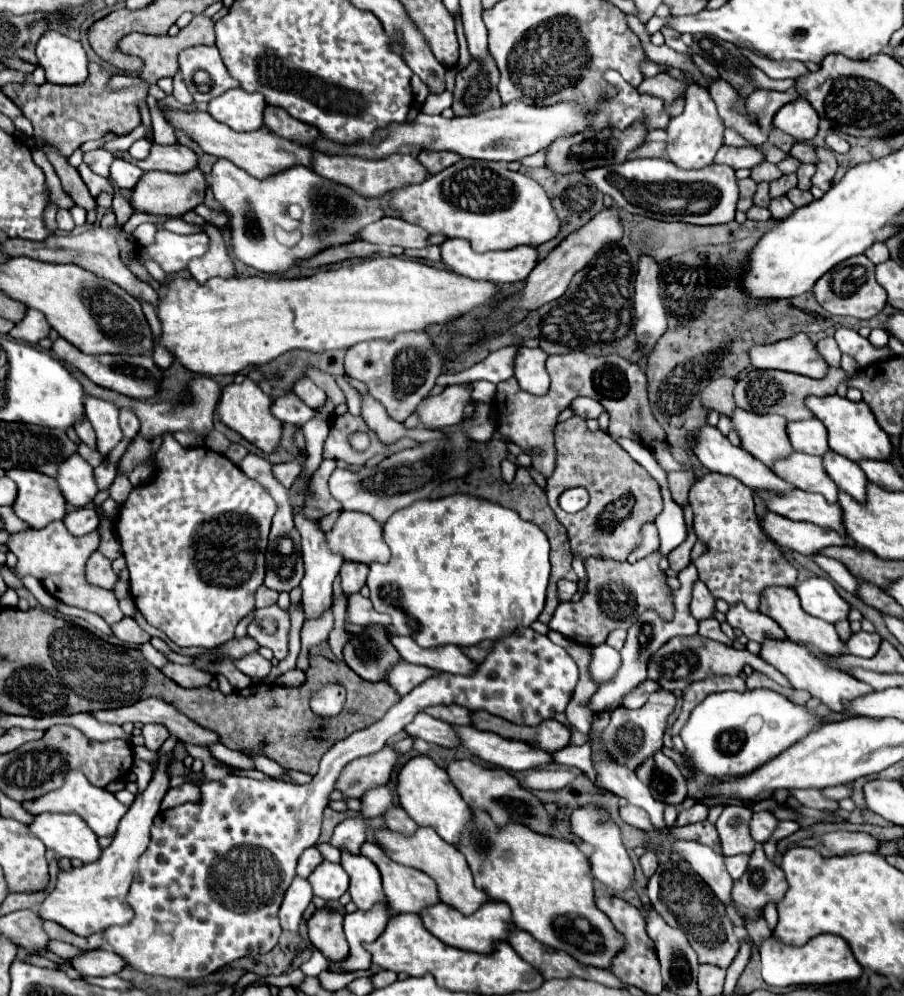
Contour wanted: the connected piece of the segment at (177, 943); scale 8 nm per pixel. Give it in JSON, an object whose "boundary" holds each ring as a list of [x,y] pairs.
{"boundary":[[[520,628],[514,634],[496,640],[494,650],[472,676],[452,676],[440,672],[406,694],[384,714],[382,720],[360,732],[354,732],[346,740],[336,742],[324,754],[318,774],[306,786],[288,784],[274,778],[264,782],[236,776],[228,776],[218,782],[204,780],[198,802],[186,802],[156,816],[150,846],[138,860],[138,872],[128,892],[128,904],[134,910],[134,918],[124,926],[104,930],[108,948],[112,948],[136,970],[166,978],[202,978],[242,956],[270,952],[282,934],[278,908],[288,886],[292,884],[292,878],[296,876],[298,858],[306,848],[318,844],[322,810],[328,806],[328,794],[334,790],[336,778],[348,762],[360,756],[376,754],[392,736],[402,732],[418,712],[440,702],[458,704],[468,710],[486,710],[514,724],[536,726],[536,722],[554,718],[566,710],[576,682],[578,666],[562,646],[552,644],[548,636],[542,636],[532,628]]]}

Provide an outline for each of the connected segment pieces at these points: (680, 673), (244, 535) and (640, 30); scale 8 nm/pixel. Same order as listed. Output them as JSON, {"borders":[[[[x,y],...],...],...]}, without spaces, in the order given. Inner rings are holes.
{"borders":[[[[680,636],[680,638],[672,638],[668,644],[664,644],[650,660],[648,664],[648,678],[656,680],[658,684],[662,684],[664,690],[684,690],[688,684],[704,680],[704,678],[712,678],[712,674],[724,674],[724,676],[740,676],[744,666],[750,666],[756,672],[766,674],[768,678],[772,678],[776,684],[784,686],[784,688],[792,688],[792,684],[768,662],[764,662],[760,656],[754,656],[748,650],[736,650],[732,646],[724,646],[720,642],[712,642],[710,638],[702,638],[702,636]]],[[[170,432],[162,436],[162,446],[156,454],[156,476],[152,482],[146,482],[142,486],[136,486],[128,500],[120,506],[120,516],[116,522],[116,532],[122,544],[122,554],[126,558],[128,570],[130,570],[130,596],[146,622],[158,630],[164,632],[164,636],[174,642],[180,648],[192,648],[192,646],[202,646],[202,648],[216,648],[222,646],[224,642],[234,638],[234,628],[236,624],[254,610],[254,594],[264,582],[264,554],[266,554],[266,542],[268,542],[268,532],[270,532],[270,522],[272,516],[276,514],[276,502],[272,496],[252,478],[248,478],[238,466],[234,466],[226,456],[210,450],[210,448],[182,448]]],[[[626,14],[626,22],[628,22],[628,26],[632,28],[632,32],[634,32],[642,42],[648,42],[648,40],[650,40],[650,36],[648,36],[644,24],[642,24],[634,14]]]]}

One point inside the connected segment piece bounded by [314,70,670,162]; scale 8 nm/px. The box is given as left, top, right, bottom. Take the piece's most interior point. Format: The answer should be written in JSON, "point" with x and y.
{"point":[511,131]}

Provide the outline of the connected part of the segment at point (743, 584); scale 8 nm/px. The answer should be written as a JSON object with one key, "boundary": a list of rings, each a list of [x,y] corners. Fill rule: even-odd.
{"boundary":[[[714,472],[702,476],[702,480],[698,480],[690,488],[690,506],[694,510],[694,530],[698,534],[698,540],[702,540],[708,546],[708,552],[694,560],[700,580],[708,586],[708,590],[712,592],[714,598],[722,598],[730,606],[742,602],[748,610],[758,610],[760,594],[764,588],[794,586],[796,576],[798,576],[796,568],[784,558],[784,554],[776,548],[776,544],[758,526],[753,495],[753,490],[744,486],[740,480],[736,480],[732,476],[720,476]]]}

